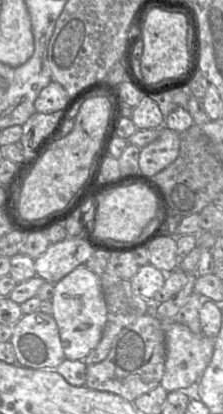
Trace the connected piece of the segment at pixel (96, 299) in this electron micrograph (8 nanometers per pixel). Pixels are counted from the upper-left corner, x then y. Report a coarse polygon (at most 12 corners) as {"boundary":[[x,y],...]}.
{"boundary":[[85,264],[54,284],[51,303],[65,359],[99,344],[107,306]]}

